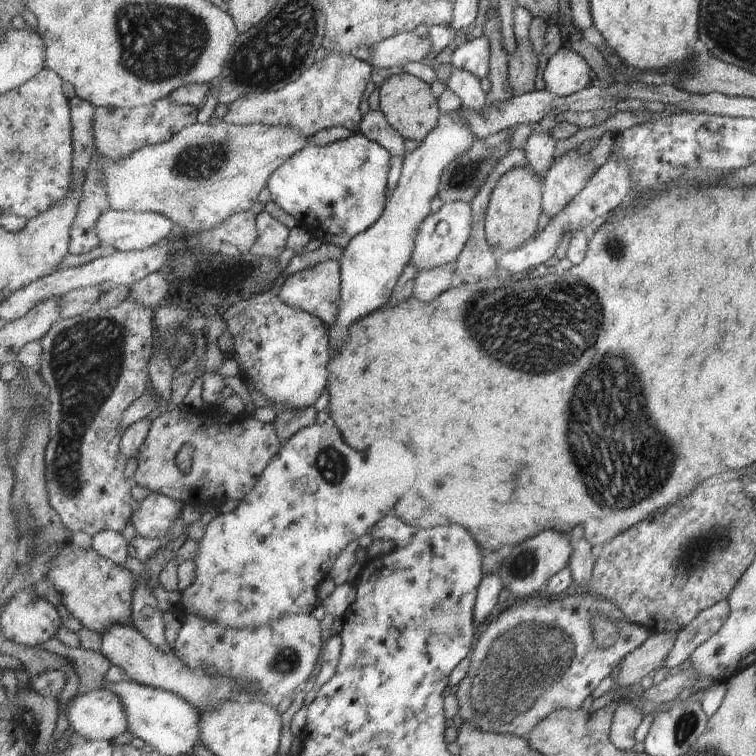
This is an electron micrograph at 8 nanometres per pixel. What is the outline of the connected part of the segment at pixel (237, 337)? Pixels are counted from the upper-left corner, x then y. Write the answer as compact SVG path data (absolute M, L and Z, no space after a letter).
M271 291L235 304L223 319L234 340L234 352L227 357L233 357L238 363L239 375L247 389L256 390L269 402L283 404L287 408L308 408L321 398L328 388L331 376L328 367L332 357L329 356L328 328L317 316L288 306L280 299L279 293Z

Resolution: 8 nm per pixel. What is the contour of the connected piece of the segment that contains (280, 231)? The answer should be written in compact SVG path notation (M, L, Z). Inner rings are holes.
M264 210L263 214L257 216L257 230L257 243L251 250L255 256L269 256L273 259L285 252L290 231L285 224Z

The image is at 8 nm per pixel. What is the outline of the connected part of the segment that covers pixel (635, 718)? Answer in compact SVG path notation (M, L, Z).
M627 694L620 696L615 706L615 716L610 731L613 745L616 745L617 749L631 751L635 744L634 733L641 720L639 709L628 703Z

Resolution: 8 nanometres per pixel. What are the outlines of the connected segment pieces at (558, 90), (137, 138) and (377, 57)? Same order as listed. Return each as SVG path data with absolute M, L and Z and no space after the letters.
M564 46L548 60L544 80L546 90L559 97L572 96L595 82L587 60Z
M168 97L133 109L96 107L93 116L93 136L98 153L107 160L121 162L147 145L162 144L196 126L199 111L199 107L175 104Z
M407 32L381 40L370 49L371 64L377 68L403 67L410 62L425 60L433 52L431 38L420 38L414 32Z

